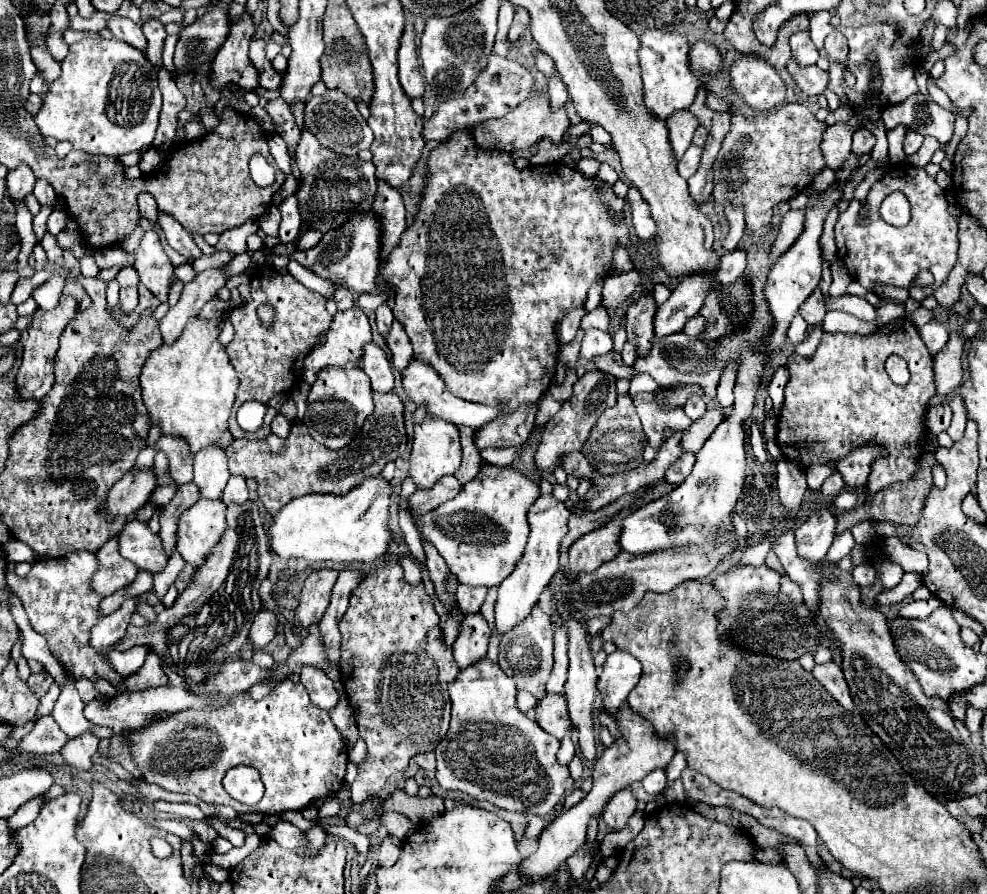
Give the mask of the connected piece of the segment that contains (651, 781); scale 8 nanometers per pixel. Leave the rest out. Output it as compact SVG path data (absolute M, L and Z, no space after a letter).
M655 768L655 772L649 772L647 778L643 780L643 788L647 794L655 794L655 792L663 792L667 786L667 776L665 770Z

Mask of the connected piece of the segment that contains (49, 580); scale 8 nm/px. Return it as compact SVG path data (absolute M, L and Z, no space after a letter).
M73 552L61 560L39 560L33 564L27 578L19 578L15 572L7 572L7 586L17 594L25 606L35 632L43 634L51 646L55 658L61 660L63 668L75 672L75 678L85 676L89 680L105 678L111 684L121 682L121 676L113 666L99 656L99 650L89 646L91 628L97 624L101 614L97 612L101 596L89 588L91 574L97 568L97 556L91 552Z

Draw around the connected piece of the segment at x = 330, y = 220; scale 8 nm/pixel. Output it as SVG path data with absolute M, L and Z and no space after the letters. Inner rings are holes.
M293 104L291 112L295 116L297 128L301 130L301 140L297 146L297 166L301 170L303 182L299 186L297 198L299 198L299 210L301 218L305 218L311 228L327 232L331 228L341 226L347 222L353 210L365 212L371 210L375 192L377 192L377 178L375 178L375 166L373 162L363 162L359 156L339 156L331 152L329 148L323 148L315 136L311 136L307 130L303 130L303 108L305 104Z

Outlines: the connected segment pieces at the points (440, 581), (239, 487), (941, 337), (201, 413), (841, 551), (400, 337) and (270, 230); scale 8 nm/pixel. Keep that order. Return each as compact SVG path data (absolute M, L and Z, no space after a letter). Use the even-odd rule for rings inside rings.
M423 540L423 550L425 550L425 564L429 568L431 580L435 584L435 592L437 596L443 600L443 604L447 604L447 608L451 608L455 604L455 600L451 598L451 594L445 590L445 576L447 576L447 564L445 560L439 556L437 548L433 544L429 544L429 540Z
M231 476L227 486L225 486L225 490L223 490L221 500L227 506L233 504L233 502L243 504L247 500L247 494L249 494L249 490L247 490L247 484L245 484L245 476Z
M929 322L923 328L919 328L923 342L929 346L929 352L935 356L949 340L949 330L941 322Z
M193 316L183 334L173 344L161 344L151 352L141 372L143 402L149 410L151 424L159 424L163 434L183 436L191 452L205 446L229 446L233 436L227 428L239 378L229 362L225 346L219 342L223 320L203 320Z
M845 530L843 534L839 534L839 536L835 538L835 542L833 542L833 546L829 548L829 552L827 552L825 560L831 560L831 562L839 562L841 558L845 558L845 556L851 552L853 544L855 544L855 540L853 540L851 532L849 532L849 530Z
M397 320L393 322L385 340L392 353L392 365L401 372L409 364L409 358L413 358L413 349L411 342L409 342L409 336L403 332L400 322Z
M271 206L261 218L259 218L259 226L265 230L265 234L269 236L275 236L277 230L279 230L279 224L281 224L281 212L277 206Z

